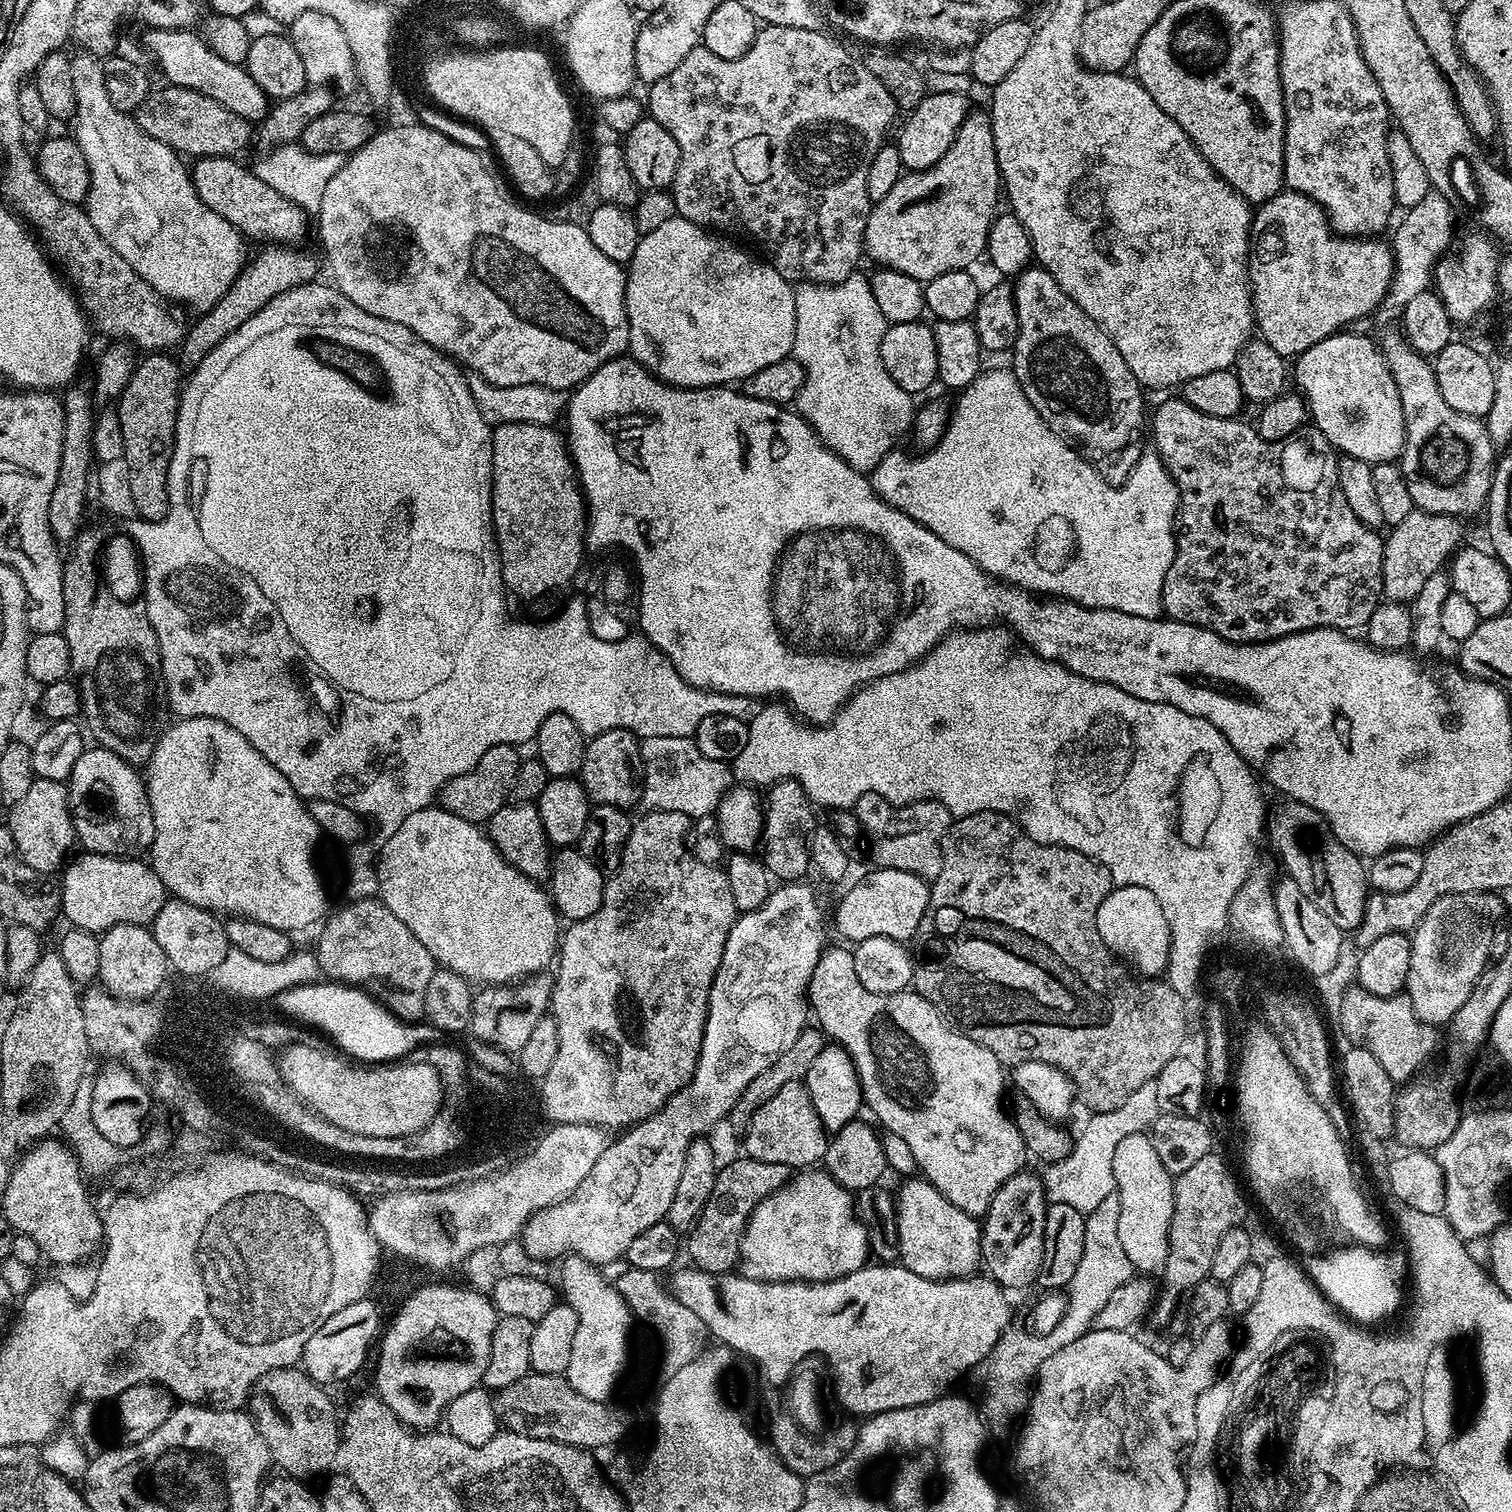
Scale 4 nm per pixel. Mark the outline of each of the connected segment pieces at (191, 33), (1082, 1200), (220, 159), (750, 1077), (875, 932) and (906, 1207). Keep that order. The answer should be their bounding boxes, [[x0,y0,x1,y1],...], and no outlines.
[[144,28,270,122],[1043,1082,1158,1213],[190,156,308,245],[522,882,825,1266],[836,868,929,942],[895,1178,982,1280]]

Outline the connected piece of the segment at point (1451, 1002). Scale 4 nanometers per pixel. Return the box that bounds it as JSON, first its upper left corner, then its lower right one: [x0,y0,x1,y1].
[1406,892,1504,1024]

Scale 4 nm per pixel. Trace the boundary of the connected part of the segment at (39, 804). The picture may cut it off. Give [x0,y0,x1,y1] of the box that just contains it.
[6,780,76,874]

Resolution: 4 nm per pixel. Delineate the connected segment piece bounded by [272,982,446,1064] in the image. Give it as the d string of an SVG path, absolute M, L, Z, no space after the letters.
M313 982L287 988L273 997L272 1004L284 1013L281 1015L322 1030L338 1044L336 1046L341 1051L367 1064L393 1062L418 1047L441 1043L446 1036L427 1022L397 1019L375 997L339 982Z

